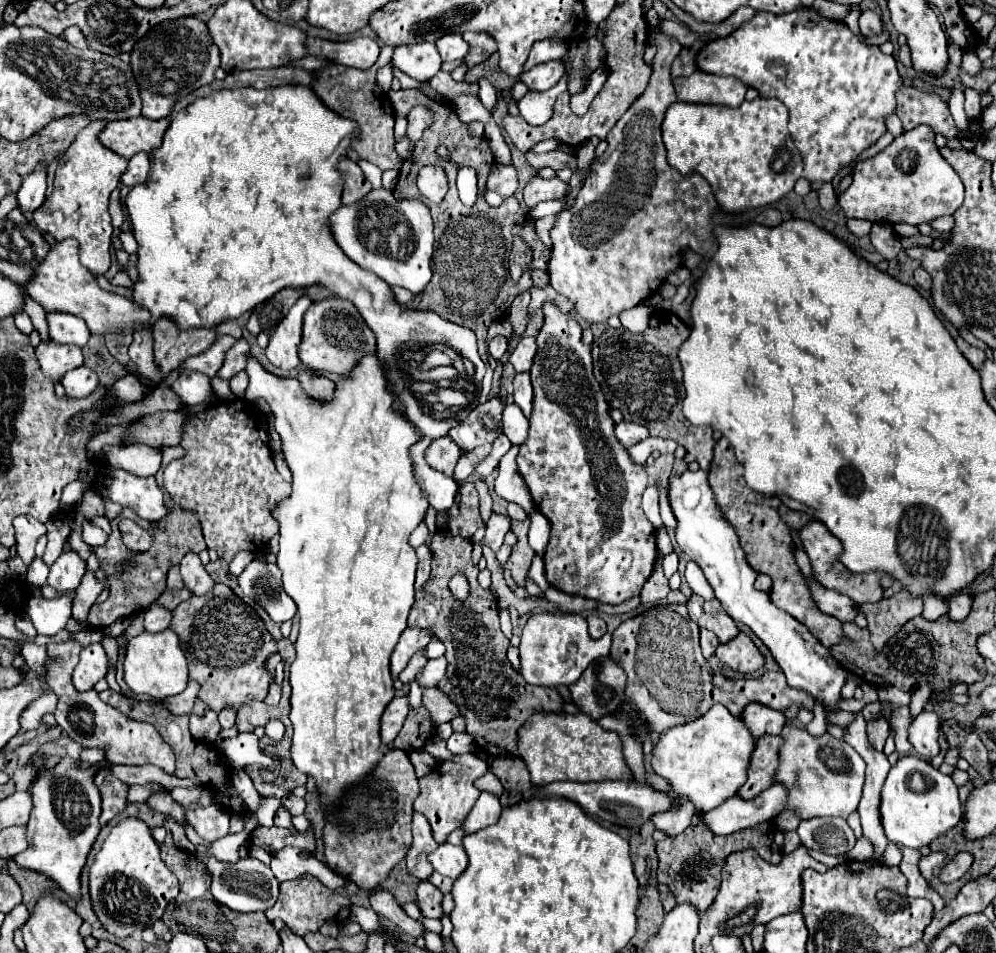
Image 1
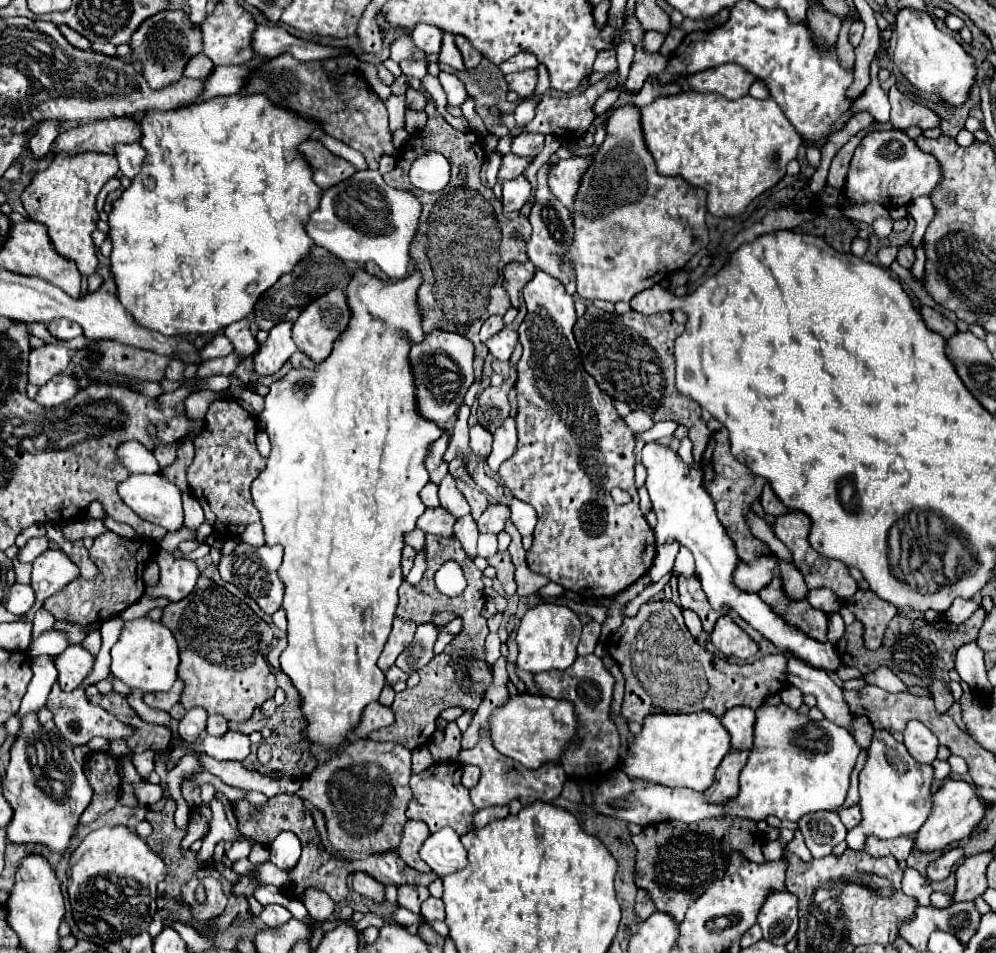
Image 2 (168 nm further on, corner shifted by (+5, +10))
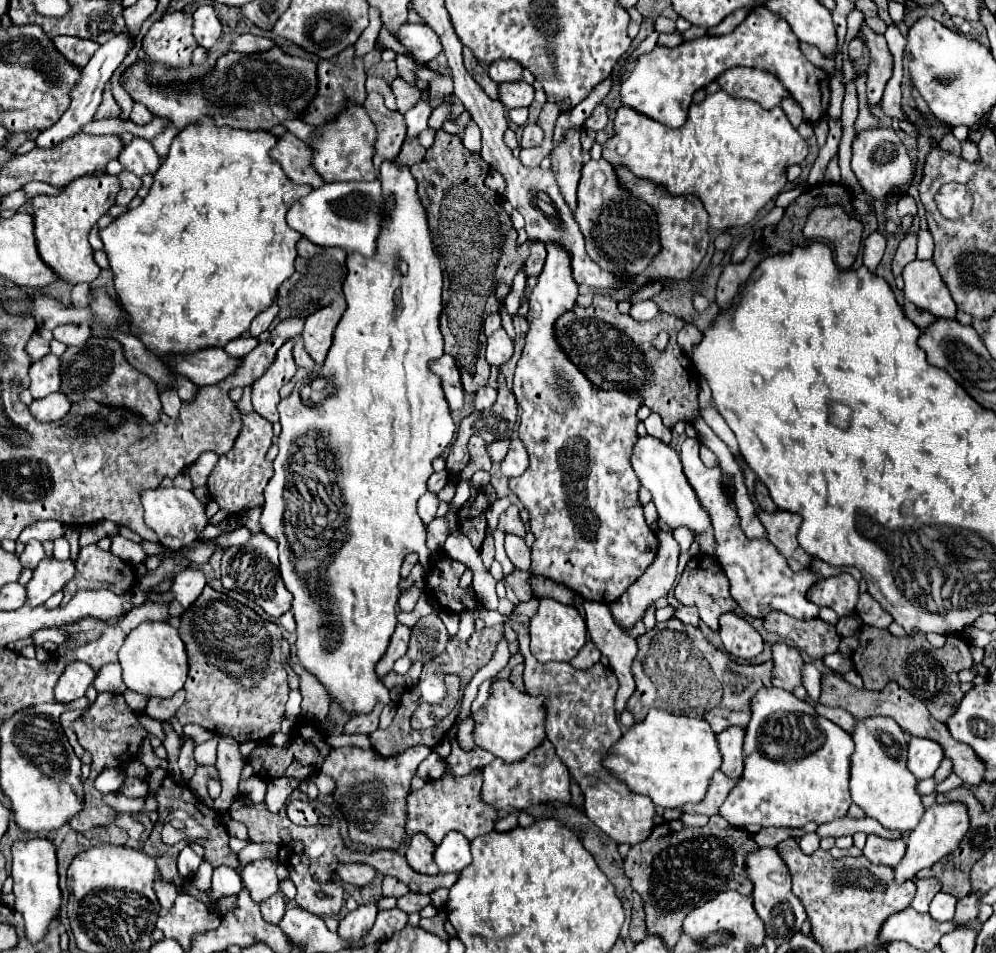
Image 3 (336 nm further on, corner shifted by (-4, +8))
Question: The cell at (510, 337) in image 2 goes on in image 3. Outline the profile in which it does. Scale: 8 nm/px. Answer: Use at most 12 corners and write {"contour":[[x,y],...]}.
{"contour":[[505,329],[487,339],[489,365],[503,365],[513,357],[513,339]]}

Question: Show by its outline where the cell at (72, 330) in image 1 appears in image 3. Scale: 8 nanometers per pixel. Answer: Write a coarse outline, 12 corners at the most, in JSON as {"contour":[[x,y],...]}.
{"contour":[[61,325],[53,337],[65,345],[83,345],[89,325]]}

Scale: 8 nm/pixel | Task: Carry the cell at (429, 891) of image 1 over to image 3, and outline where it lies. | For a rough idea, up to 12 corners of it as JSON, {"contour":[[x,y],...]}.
{"contour":[[413,893],[397,899],[405,913],[419,913],[431,903],[425,893]]}

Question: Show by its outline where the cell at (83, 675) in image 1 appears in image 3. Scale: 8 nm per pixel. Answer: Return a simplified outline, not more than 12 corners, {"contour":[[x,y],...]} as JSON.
{"contour":[[85,661],[65,667],[55,699],[69,703],[83,697],[95,679]]}

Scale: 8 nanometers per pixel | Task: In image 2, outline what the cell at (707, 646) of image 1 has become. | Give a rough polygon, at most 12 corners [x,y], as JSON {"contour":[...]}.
{"contour":[[684,609],[684,623],[694,639],[702,633],[702,623],[694,611]]}

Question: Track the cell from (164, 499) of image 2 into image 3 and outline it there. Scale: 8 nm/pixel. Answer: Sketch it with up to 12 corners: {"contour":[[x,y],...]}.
{"contour":[[177,487],[141,491],[145,523],[169,549],[193,543],[205,505]]}

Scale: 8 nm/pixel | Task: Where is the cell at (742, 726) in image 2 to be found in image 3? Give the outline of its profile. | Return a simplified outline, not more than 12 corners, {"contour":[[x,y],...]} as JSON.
{"contour":[[729,727],[717,735],[723,753],[721,771],[743,773],[745,727]]}

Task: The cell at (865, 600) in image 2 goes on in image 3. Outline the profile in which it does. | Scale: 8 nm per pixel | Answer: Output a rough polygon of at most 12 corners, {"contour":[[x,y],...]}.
{"contour":[[869,593],[859,597],[857,615],[865,625],[887,629],[893,617]]}

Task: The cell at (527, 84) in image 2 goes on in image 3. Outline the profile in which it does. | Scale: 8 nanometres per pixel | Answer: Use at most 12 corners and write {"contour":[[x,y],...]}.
{"contour":[[527,81],[499,85],[505,107],[529,107],[533,85]]}

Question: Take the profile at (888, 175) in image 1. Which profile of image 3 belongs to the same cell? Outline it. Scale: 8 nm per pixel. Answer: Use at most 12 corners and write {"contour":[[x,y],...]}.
{"contour":[[893,129],[853,139],[851,169],[875,199],[917,181]]}

